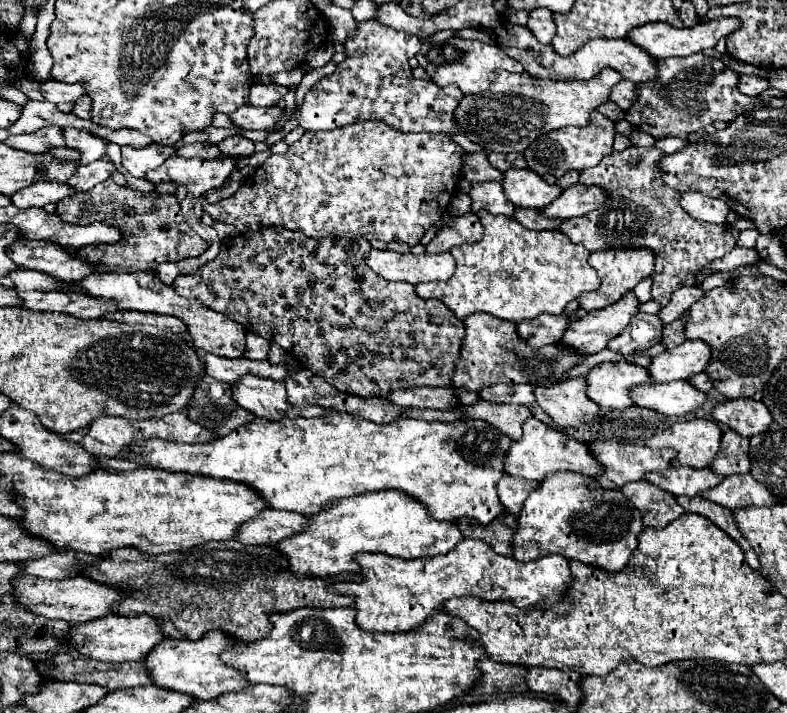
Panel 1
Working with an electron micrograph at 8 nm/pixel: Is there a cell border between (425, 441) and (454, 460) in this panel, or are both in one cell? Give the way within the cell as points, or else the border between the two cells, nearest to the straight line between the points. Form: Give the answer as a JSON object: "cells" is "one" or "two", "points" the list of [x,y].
{"cells":"one","points":[[436,449]]}

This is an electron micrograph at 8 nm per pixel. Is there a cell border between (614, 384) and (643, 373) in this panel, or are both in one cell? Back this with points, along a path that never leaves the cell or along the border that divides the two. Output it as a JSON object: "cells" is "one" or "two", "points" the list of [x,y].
{"cells":"one","points":[[628,378]]}

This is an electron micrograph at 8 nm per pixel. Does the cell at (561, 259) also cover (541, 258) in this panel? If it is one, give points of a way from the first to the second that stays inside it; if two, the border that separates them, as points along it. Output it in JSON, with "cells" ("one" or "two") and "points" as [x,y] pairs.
{"cells":"one","points":[[550,255]]}

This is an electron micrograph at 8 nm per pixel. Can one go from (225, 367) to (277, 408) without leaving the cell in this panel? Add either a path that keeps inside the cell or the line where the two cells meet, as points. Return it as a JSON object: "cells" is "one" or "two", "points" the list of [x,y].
{"cells":"two","points":[[233,385],[234,383],[240,382],[242,379],[244,379],[245,376],[248,375],[261,376],[261,378],[273,380],[274,383],[285,383]]}

